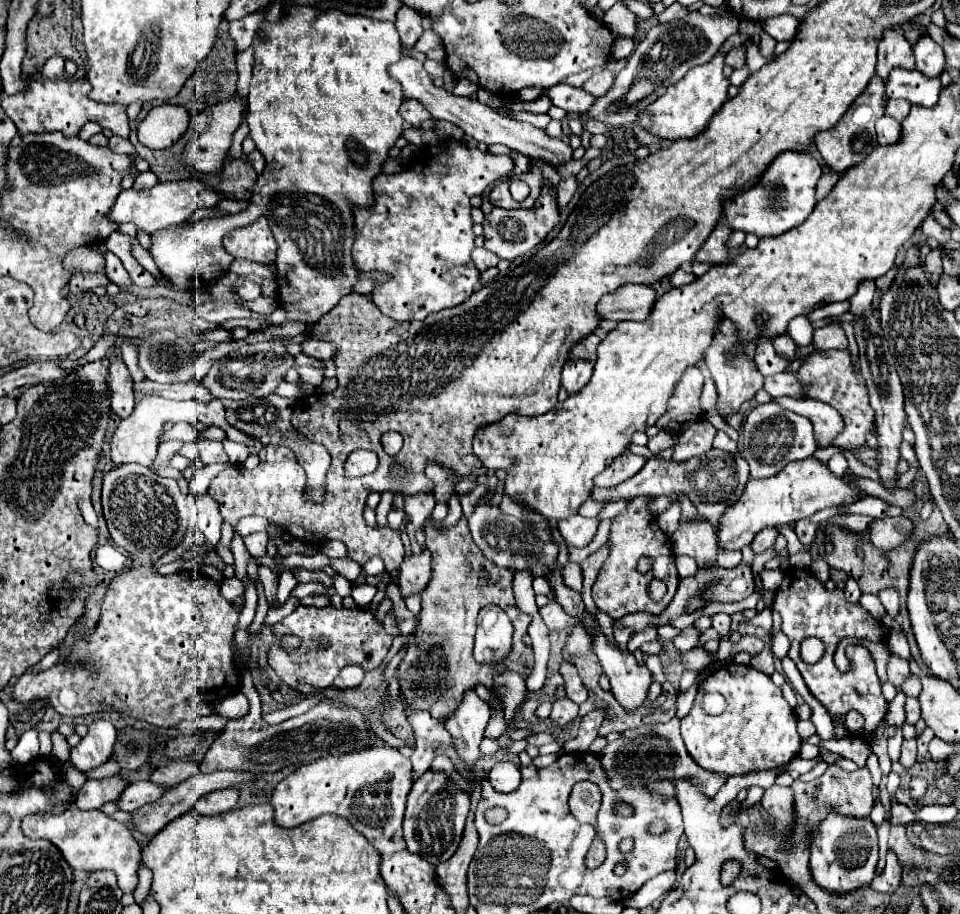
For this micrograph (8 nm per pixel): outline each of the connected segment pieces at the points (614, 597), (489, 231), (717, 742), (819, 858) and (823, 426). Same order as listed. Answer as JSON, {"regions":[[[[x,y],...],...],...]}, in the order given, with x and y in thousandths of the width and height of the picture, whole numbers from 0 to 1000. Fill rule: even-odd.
{"regions":[[[[666,543],[661,545],[655,556],[645,562],[639,573],[636,573],[636,608],[632,611],[632,615],[628,617],[620,639],[618,639],[618,656],[622,661],[622,665],[630,672],[634,672],[639,678],[655,672],[655,670],[661,670],[661,667],[674,667],[676,672],[686,672],[695,665],[695,661],[701,656],[703,648],[705,648],[705,639],[707,639],[707,628],[705,628],[705,621],[703,621],[703,615],[701,615],[701,602],[699,602],[699,591],[697,586],[693,586],[689,582],[689,578],[684,578],[684,571],[682,571],[682,565],[678,565],[674,560],[674,543]],[[668,611],[678,611],[680,619],[676,626],[676,632],[686,632],[695,639],[695,650],[691,652],[689,659],[676,659],[674,654],[674,648],[668,646],[668,628],[664,624],[664,617]]],[[[503,210],[503,258],[505,258],[505,271],[514,278],[518,278],[520,282],[526,284],[536,284],[539,280],[549,278],[551,274],[555,274],[561,265],[568,263],[568,258],[572,256],[572,252],[578,249],[578,245],[582,243],[582,230],[580,230],[580,210],[566,210],[559,219],[559,223],[553,230],[526,230],[520,225],[514,225],[509,221],[509,214],[505,214]]],[[[770,726],[741,735],[728,748],[720,779],[709,786],[709,805],[730,840],[761,849],[818,840],[834,818],[830,783],[816,764],[814,753],[799,737]]],[[[864,886],[859,897],[851,904],[851,908],[845,910],[845,958],[861,974],[884,976],[899,967],[905,967],[911,961],[914,941],[914,906],[905,895],[876,893],[874,888]]],[[[809,435],[809,440],[816,446],[824,449],[824,451],[830,451],[834,455],[845,457],[847,470],[849,470],[849,484],[851,484],[853,492],[861,490],[861,488],[868,488],[868,481],[880,468],[880,462],[872,453],[872,449],[866,446],[864,442],[855,440],[855,438],[847,438],[847,435],[836,435],[836,438],[830,438],[830,435]]]]}

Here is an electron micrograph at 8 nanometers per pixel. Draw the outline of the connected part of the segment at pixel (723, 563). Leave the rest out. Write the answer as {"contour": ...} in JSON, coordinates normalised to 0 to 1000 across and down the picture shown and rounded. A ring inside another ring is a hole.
{"contour":[[[751,602],[747,608],[747,617],[751,621],[766,621],[772,615],[772,604],[770,602]]]}

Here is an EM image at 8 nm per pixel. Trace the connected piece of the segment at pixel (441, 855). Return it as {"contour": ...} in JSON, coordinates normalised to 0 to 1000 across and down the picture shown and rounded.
{"contour":[[[445,842],[439,849],[439,853],[430,858],[424,873],[420,912],[426,932],[436,934],[451,947],[468,941],[480,921],[486,891],[489,891],[489,869],[470,858],[461,847]]]}

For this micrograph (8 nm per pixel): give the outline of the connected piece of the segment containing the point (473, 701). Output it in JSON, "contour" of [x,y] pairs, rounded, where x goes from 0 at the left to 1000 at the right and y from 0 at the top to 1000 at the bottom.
{"contour":[[[491,755],[484,757],[478,775],[464,790],[466,801],[472,805],[470,816],[474,818],[486,842],[493,842],[497,829],[501,827],[499,816],[509,783],[509,772]]]}

